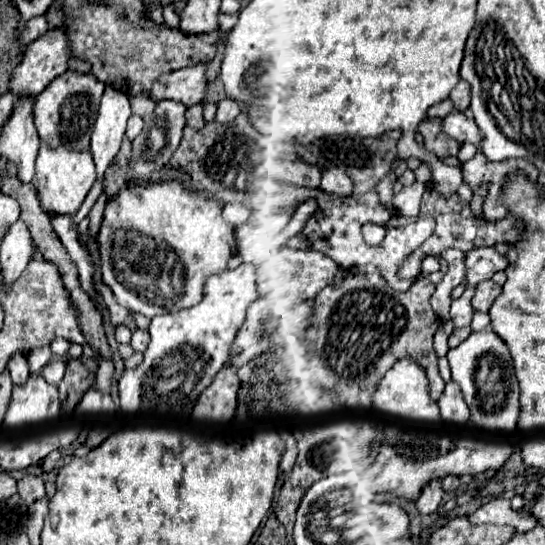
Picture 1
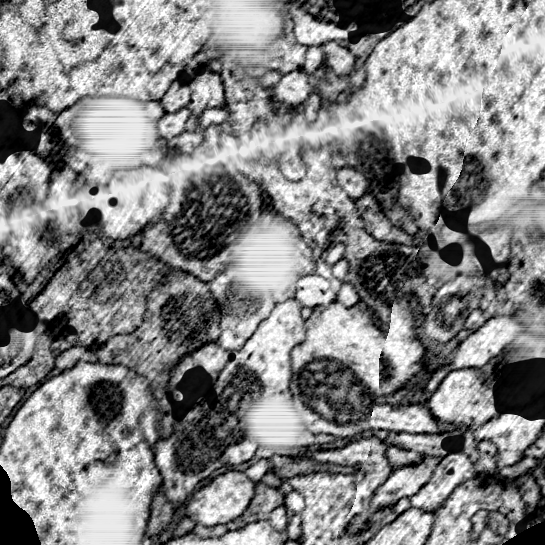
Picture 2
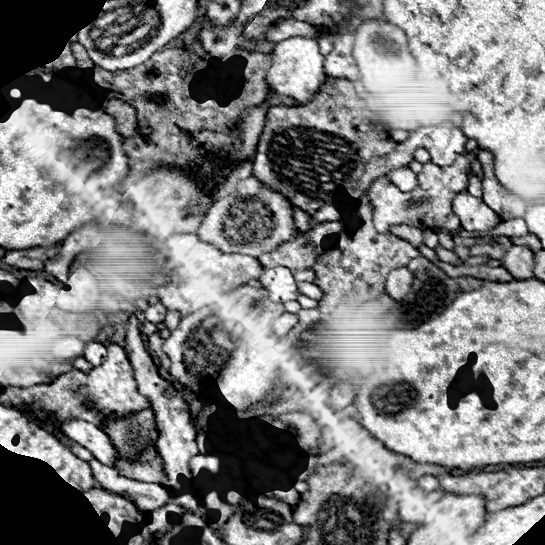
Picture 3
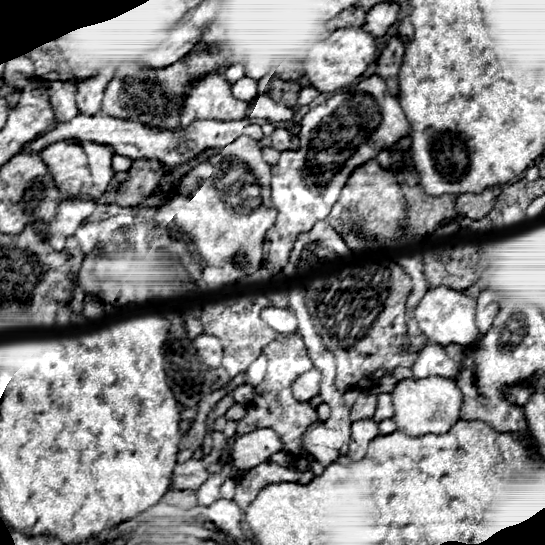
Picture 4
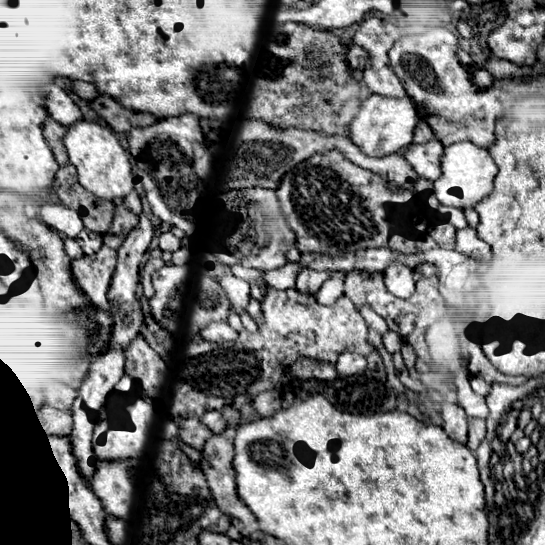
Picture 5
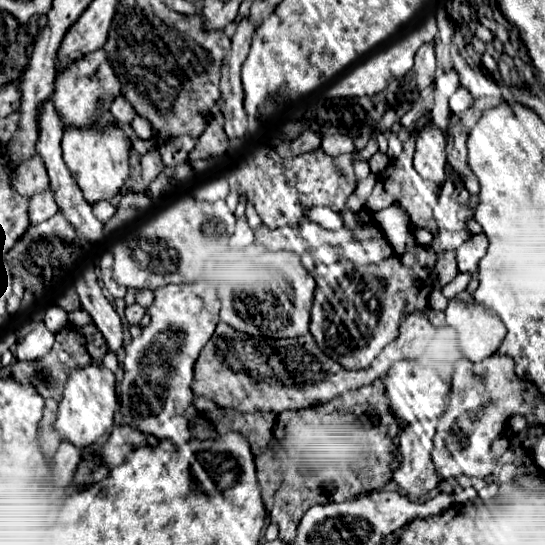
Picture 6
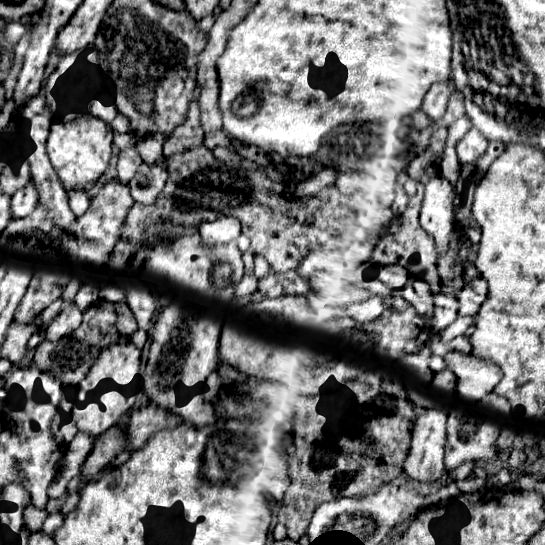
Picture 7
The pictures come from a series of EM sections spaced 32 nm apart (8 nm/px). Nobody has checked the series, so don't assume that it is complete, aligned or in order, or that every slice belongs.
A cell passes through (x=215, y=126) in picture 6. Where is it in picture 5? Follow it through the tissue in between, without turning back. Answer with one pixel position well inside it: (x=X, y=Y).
(x=191, y=430)

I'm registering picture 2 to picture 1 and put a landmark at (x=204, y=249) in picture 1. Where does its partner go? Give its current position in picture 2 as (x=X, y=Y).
(x=331, y=334)

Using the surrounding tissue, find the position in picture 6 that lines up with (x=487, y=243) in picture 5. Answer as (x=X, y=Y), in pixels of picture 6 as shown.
(x=485, y=254)

